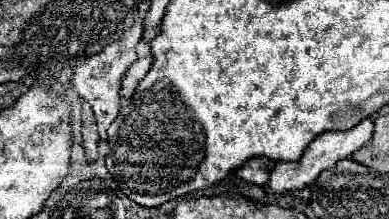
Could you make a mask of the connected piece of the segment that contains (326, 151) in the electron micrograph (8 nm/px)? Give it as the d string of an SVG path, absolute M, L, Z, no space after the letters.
M373 117L371 119L365 119L361 121L359 125L355 125L353 129L349 131L329 131L329 133L321 133L317 135L309 145L307 149L303 151L301 159L295 161L295 163L285 163L285 161L279 161L271 167L269 171L269 181L265 183L265 191L267 193L285 193L285 191L293 191L293 189L303 189L307 185L311 185L319 173L323 169L329 169L333 167L333 163L341 161L341 159L347 159L351 157L353 151L357 151L359 147L363 147L373 135Z

